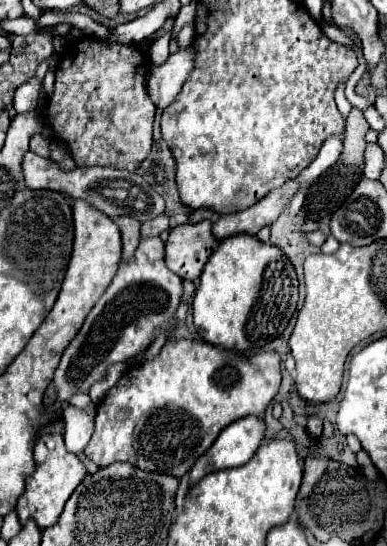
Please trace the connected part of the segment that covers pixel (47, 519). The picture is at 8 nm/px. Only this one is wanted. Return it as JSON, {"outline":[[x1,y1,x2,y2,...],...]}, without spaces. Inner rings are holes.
{"outline":[[42,435,34,447,34,459,36,459,36,471,26,477,26,489,18,499,16,513,20,523,34,519,40,529,46,529,58,521,64,503,80,485,80,479,86,477,86,467,74,453,66,451,62,435]]}

